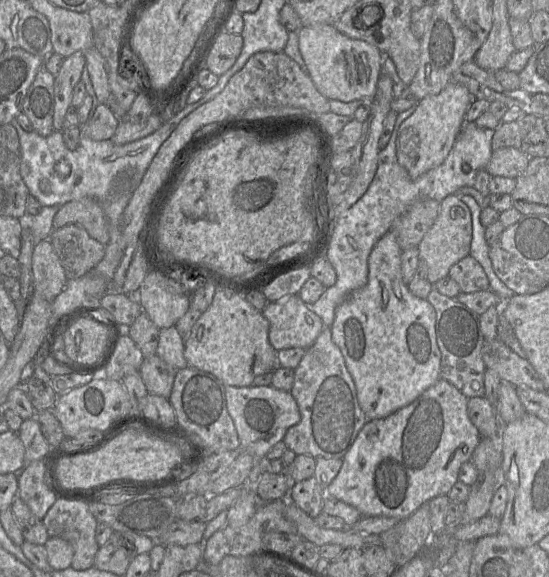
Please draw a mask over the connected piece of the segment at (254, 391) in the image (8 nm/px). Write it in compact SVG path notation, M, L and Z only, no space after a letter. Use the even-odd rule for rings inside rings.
M225 386L225 400L228 413L233 420L240 446L254 457L254 466L246 479L246 486L255 489L261 475L268 471L268 451L284 439L287 430L300 422L301 415L297 402L290 391L270 386Z

